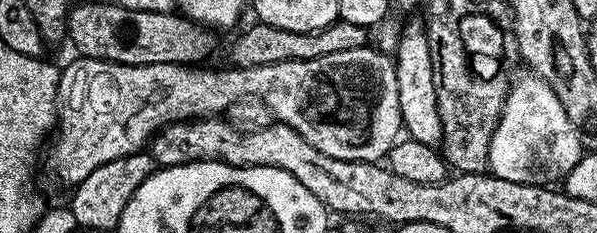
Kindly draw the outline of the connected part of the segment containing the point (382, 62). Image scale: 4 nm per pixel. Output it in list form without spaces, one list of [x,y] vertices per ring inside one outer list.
[[[367,45],[360,49],[348,49],[348,53],[332,53],[328,57],[316,57],[312,61],[280,61],[276,65],[260,65],[259,67],[227,68],[226,71],[204,71],[203,66],[192,66],[184,63],[153,63],[152,65],[124,65],[123,63],[109,63],[107,59],[88,59],[74,57],[74,60],[65,68],[61,68],[58,76],[58,117],[56,120],[56,134],[49,144],[44,155],[44,167],[51,171],[62,183],[76,185],[88,177],[100,165],[108,165],[108,161],[116,161],[120,157],[139,154],[154,138],[160,128],[167,127],[170,123],[183,123],[185,119],[204,119],[218,117],[229,112],[230,106],[241,99],[259,99],[264,105],[268,105],[271,116],[279,123],[286,123],[312,145],[312,149],[320,149],[320,153],[328,153],[328,157],[336,157],[340,161],[352,161],[353,163],[378,163],[385,160],[403,134],[402,114],[400,113],[400,93],[396,89],[396,73],[394,72],[394,59],[391,56],[381,55],[373,51],[373,46]]]

